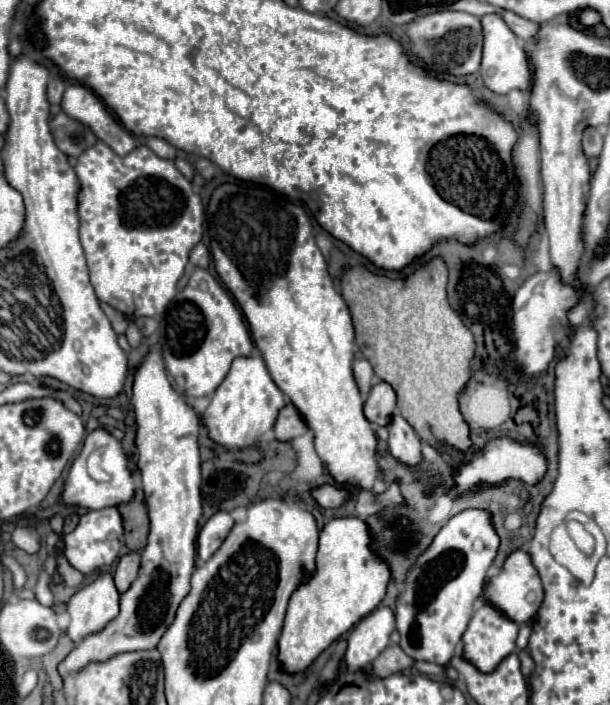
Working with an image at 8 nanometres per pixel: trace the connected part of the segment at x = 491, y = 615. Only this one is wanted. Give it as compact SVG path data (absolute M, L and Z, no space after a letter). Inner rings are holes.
M482 604L470 618L468 628L462 636L462 658L466 658L476 670L490 674L496 670L496 666L514 652L516 648L516 636L518 636L518 624L498 614L492 606Z

